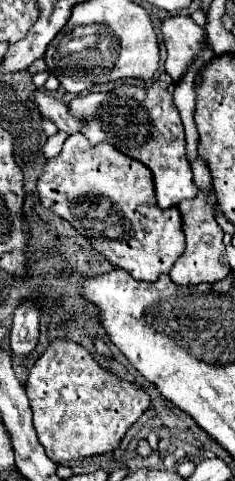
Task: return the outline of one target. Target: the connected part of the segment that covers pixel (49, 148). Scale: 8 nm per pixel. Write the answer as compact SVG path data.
M56 132L52 138L48 138L48 142L44 144L44 150L42 150L42 152L44 152L48 158L58 156L58 152L62 150L62 144L64 144L66 138L68 138L66 132Z

